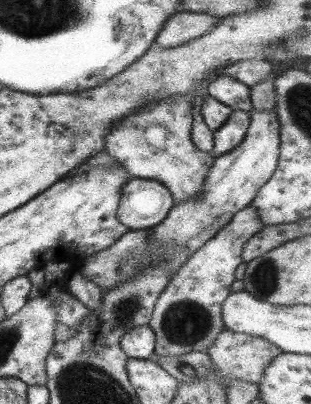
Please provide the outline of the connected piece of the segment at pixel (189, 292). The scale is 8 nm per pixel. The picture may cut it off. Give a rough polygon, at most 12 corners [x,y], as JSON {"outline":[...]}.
{"outline":[[245,206],[180,265],[148,323],[155,355],[205,352],[224,331]]}

